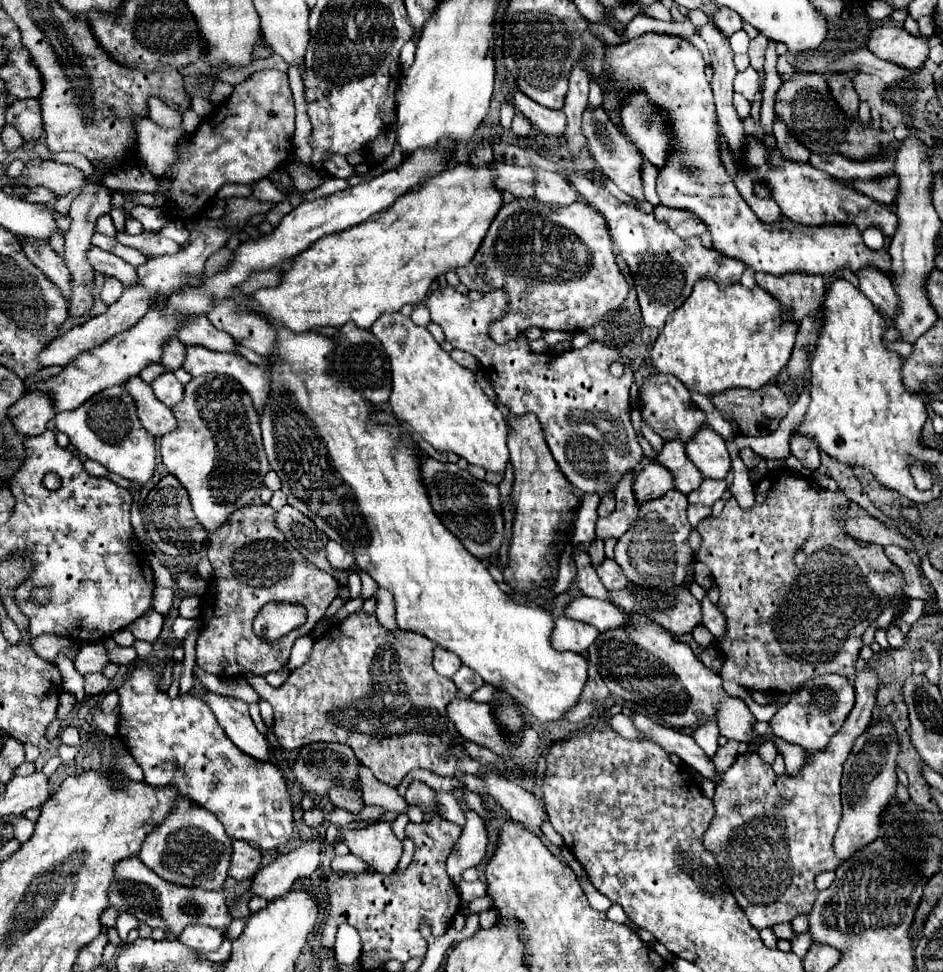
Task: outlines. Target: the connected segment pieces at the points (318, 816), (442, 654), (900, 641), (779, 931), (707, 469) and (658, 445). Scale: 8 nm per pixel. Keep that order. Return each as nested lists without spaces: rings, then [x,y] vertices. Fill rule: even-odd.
[[[311,808],[311,810],[307,810],[303,814],[303,820],[305,820],[307,826],[313,826],[315,828],[315,826],[319,826],[325,820],[325,816],[323,816],[323,812],[319,808]]]
[[[435,646],[435,656],[433,656],[433,668],[441,674],[441,676],[447,676],[451,678],[459,668],[461,668],[461,660],[453,654],[453,652],[447,652],[445,648],[439,648]]]
[[[893,624],[887,628],[887,640],[889,640],[891,648],[901,648],[905,644],[903,632],[899,630],[899,626],[893,626]]]
[[[789,922],[773,926],[773,932],[775,932],[775,936],[777,936],[777,938],[785,938],[785,940],[793,940],[793,938],[797,936],[797,932],[793,930],[793,926],[791,926]]]
[[[701,428],[687,442],[689,460],[703,472],[705,478],[723,480],[731,472],[731,456],[725,440],[711,428]]]
[[[641,424],[641,432],[643,432],[643,436],[649,440],[649,444],[653,446],[653,449],[659,453],[663,448],[664,440],[658,434],[653,434],[645,424]]]

